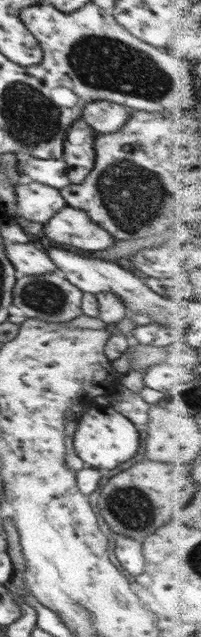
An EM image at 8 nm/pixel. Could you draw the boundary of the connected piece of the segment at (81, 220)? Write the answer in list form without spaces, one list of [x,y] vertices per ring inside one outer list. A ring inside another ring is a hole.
[[[70,206],[49,218],[44,230],[50,242],[72,250],[106,250],[116,242],[114,236],[94,224],[86,212]]]

